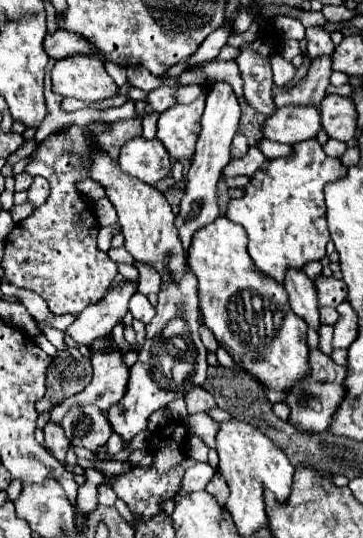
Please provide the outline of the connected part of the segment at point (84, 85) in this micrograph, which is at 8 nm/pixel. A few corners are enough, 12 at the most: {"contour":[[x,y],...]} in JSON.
{"contour":[[98,57],[52,67],[52,91],[96,103],[118,93]]}

